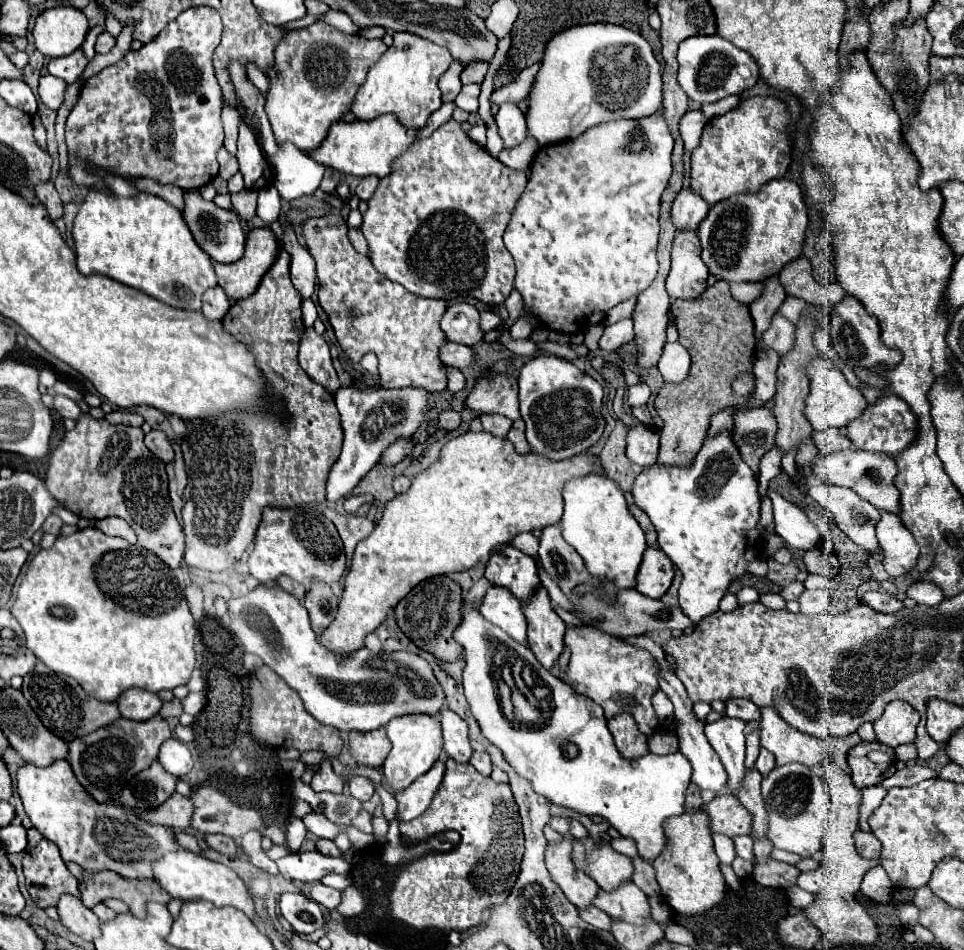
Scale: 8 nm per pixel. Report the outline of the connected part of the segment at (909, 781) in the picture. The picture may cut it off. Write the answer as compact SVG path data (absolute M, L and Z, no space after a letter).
M916 764L916 766L906 766L906 768L898 770L892 778L884 780L882 786L886 790L890 790L894 786L914 786L914 784L926 780L926 778L932 778L932 776L934 776L934 772L930 768L924 768L924 766L918 766Z

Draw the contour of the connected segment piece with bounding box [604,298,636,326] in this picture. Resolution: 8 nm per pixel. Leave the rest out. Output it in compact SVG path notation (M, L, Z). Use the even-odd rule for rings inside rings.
M628 298L628 300L624 300L622 304L616 304L614 308L610 308L610 310L606 312L604 324L608 326L608 324L612 324L612 322L630 318L630 316L632 316L632 310L634 310L634 304L636 304L636 298Z

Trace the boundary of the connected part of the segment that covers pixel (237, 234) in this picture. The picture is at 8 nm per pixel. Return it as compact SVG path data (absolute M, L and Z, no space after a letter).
M186 190L184 192L184 220L196 240L196 244L214 260L214 262L236 262L242 252L244 252L244 244L246 244L246 234L240 226L240 218L234 210L224 210L218 208L214 202L208 202L200 196L198 190Z

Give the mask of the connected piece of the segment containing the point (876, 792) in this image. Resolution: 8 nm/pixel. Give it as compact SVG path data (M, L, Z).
M872 786L862 790L862 806L860 806L860 829L864 832L872 832L868 820L874 814L874 810L880 806L882 798L886 796L886 790L882 786Z

